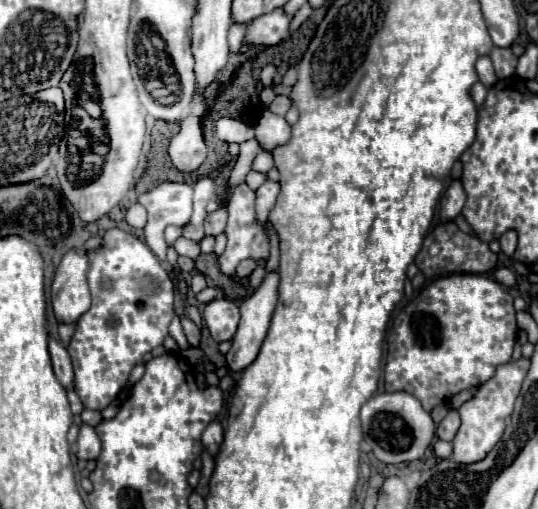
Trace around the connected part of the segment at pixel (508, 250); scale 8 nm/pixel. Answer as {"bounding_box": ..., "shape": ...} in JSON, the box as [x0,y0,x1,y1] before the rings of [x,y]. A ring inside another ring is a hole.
{"bounding_box":[499,230,517,256],"shape":[[[507,230],[507,232],[499,238],[499,242],[501,242],[503,254],[511,256],[511,254],[515,252],[515,248],[517,248],[517,232],[515,232],[515,230]]]}

